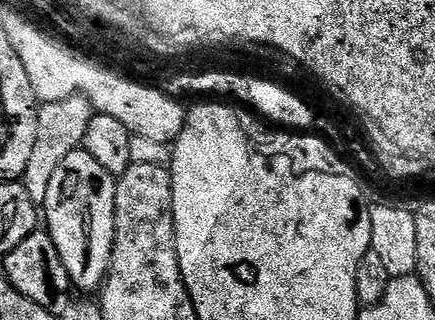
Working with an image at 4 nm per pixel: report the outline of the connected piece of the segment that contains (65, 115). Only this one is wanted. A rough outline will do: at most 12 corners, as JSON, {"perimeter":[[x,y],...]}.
{"perimeter":[[83,95],[41,104],[22,178],[43,203],[50,179],[83,146],[92,104]]}

